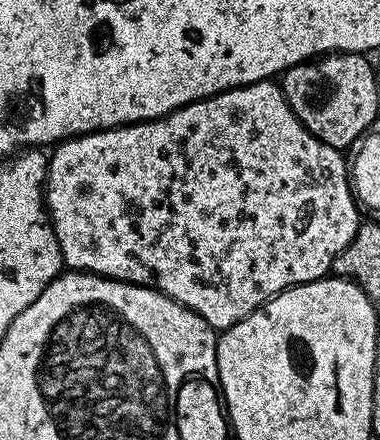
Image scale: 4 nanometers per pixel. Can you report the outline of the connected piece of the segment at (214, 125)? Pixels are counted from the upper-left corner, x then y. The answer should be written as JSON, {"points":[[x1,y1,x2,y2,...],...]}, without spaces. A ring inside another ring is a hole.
{"points":[[275,80,259,81,241,89,231,89,195,101,156,121,140,121,137,125,120,125,116,129,83,133,81,137,70,137,59,142,48,158,44,204,58,239,58,247,62,251,62,259,69,270,96,273,99,277,156,289,162,295,182,303,190,311,202,315,202,319,206,319,212,329,223,331,250,315,250,311,274,295,295,285,329,276,334,259,346,251,346,246,350,239,354,239,354,231,358,231,362,220,361,210,352,191,350,165,346,157,344,161,344,156,341,150,322,143,310,135,310,131,306,131,298,115,294,115,290,103,286,103,283,88]]}

